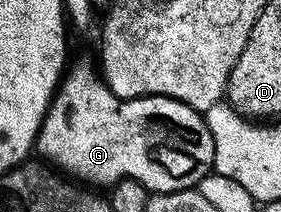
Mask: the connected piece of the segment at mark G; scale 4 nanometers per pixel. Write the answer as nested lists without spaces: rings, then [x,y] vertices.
[[[82,61],[65,72],[55,95],[46,109],[38,129],[35,150],[52,159],[68,172],[88,181],[87,184],[108,187],[124,178],[136,179],[151,194],[175,193],[197,188],[199,182],[213,172],[215,144],[205,116],[187,104],[168,96],[120,98],[106,86],[97,70]]]

